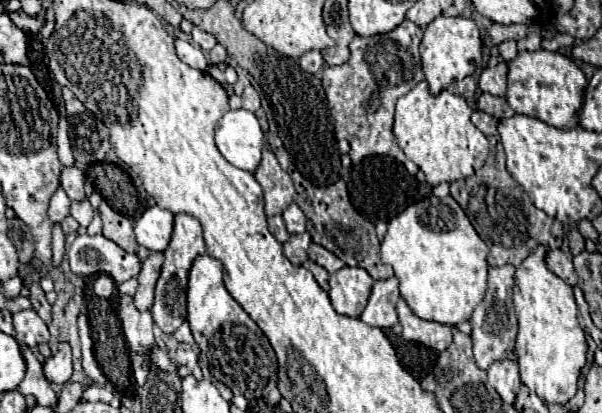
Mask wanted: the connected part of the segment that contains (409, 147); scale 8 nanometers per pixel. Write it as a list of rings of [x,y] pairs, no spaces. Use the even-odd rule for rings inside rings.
[[[420,82],[398,100],[394,120],[396,142],[402,152],[426,174],[426,182],[430,186],[468,178],[476,172],[476,168],[484,166],[488,158],[488,140],[470,122],[470,116],[472,108],[462,96],[456,96],[448,90],[432,96],[426,82]]]

